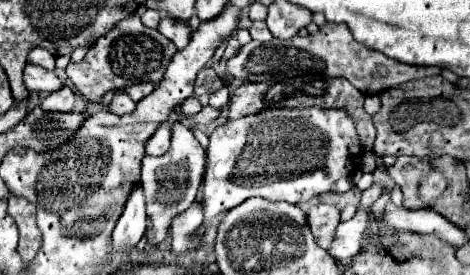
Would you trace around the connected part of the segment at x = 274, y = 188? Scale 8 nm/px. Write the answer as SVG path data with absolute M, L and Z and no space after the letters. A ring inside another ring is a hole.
M272 107L262 109L260 113L248 115L246 123L222 123L210 135L208 145L208 163L204 175L204 215L206 219L224 213L250 197L262 197L268 201L286 201L286 203L306 203L314 195L328 193L332 185L340 179L350 179L356 167L362 161L362 145L358 137L356 123L348 117L346 109L320 109L320 107L302 107L302 109L284 109Z

